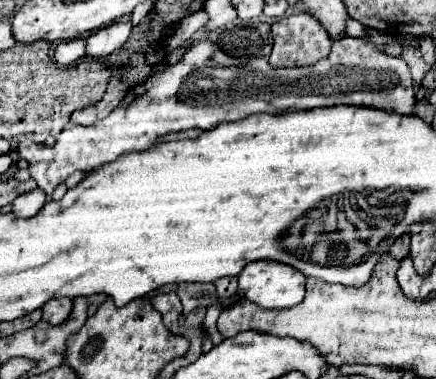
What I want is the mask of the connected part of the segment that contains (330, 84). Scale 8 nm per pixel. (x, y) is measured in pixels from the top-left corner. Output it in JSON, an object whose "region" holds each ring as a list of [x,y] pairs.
{"region":[[[365,29],[365,37],[351,37],[343,35],[339,39],[333,39],[331,53],[319,61],[313,67],[307,69],[271,69],[267,59],[251,59],[245,63],[245,73],[237,75],[225,75],[217,71],[219,65],[219,53],[221,51],[215,43],[211,41],[197,41],[193,43],[187,53],[181,57],[181,61],[173,67],[163,67],[161,71],[153,73],[145,83],[135,85],[127,91],[125,99],[109,113],[105,119],[93,123],[93,125],[73,125],[69,123],[59,135],[53,147],[47,147],[43,143],[33,143],[33,141],[23,141],[19,143],[17,151],[23,159],[29,161],[29,173],[37,181],[37,185],[51,195],[57,185],[65,183],[65,179],[73,171],[93,171],[99,169],[121,155],[135,153],[135,151],[147,151],[159,143],[161,137],[169,133],[179,133],[185,129],[215,129],[223,121],[237,121],[243,119],[251,113],[271,113],[271,115],[281,115],[287,111],[301,111],[301,109],[315,109],[315,107],[331,107],[331,105],[369,105],[369,107],[379,107],[379,109],[393,109],[397,113],[409,115],[413,113],[417,105],[417,97],[413,93],[413,81],[409,75],[409,67],[403,61],[403,57],[387,55],[383,47],[387,47],[393,41],[393,35],[381,33],[377,29]]]}

